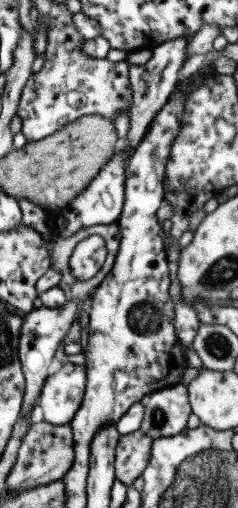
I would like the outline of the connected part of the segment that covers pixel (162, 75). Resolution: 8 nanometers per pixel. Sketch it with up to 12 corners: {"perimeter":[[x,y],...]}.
{"perimeter":[[188,36],[129,63],[133,100],[120,145],[134,152],[177,87]]}

